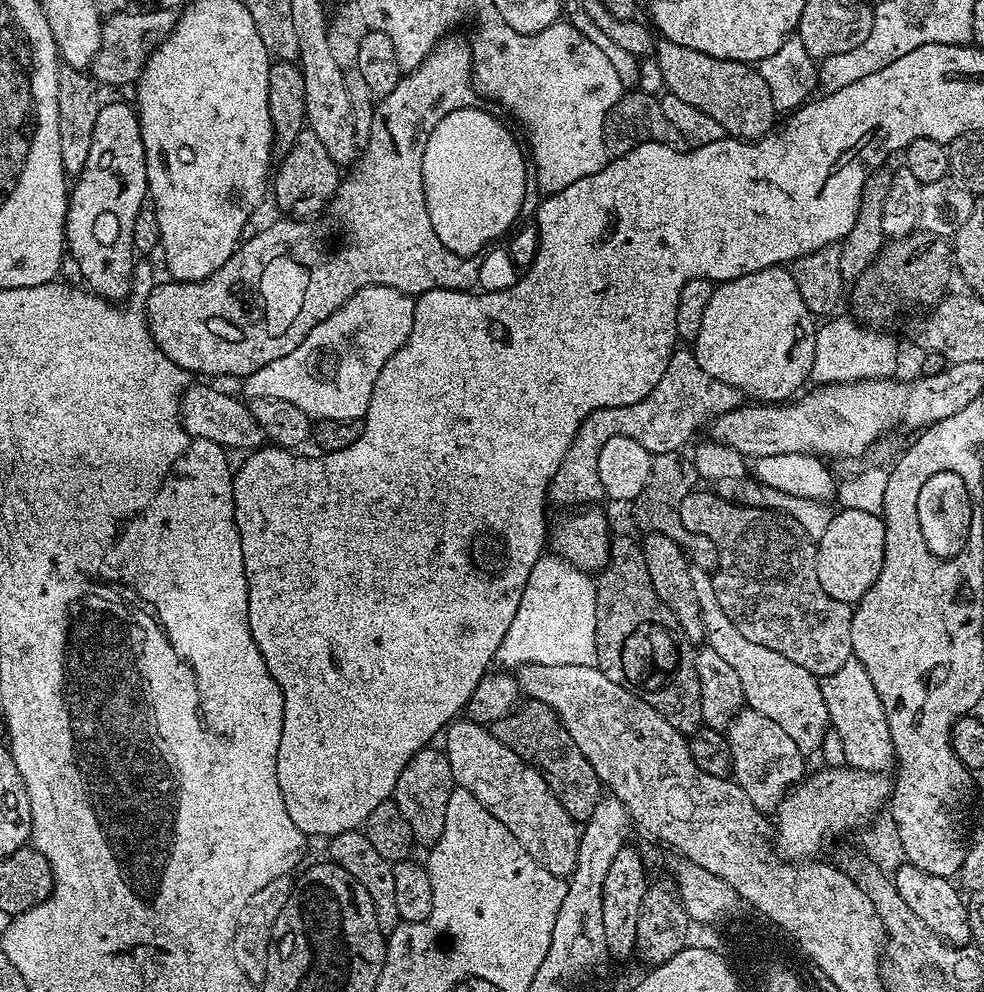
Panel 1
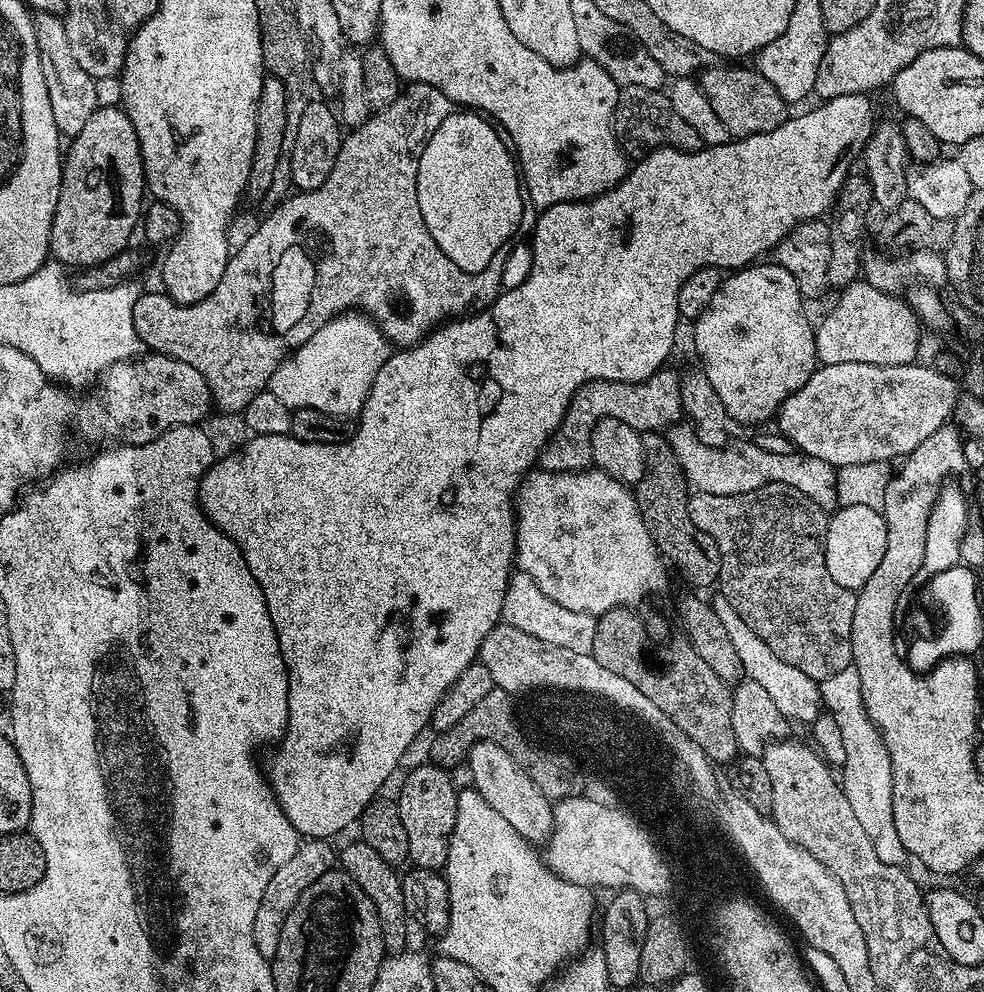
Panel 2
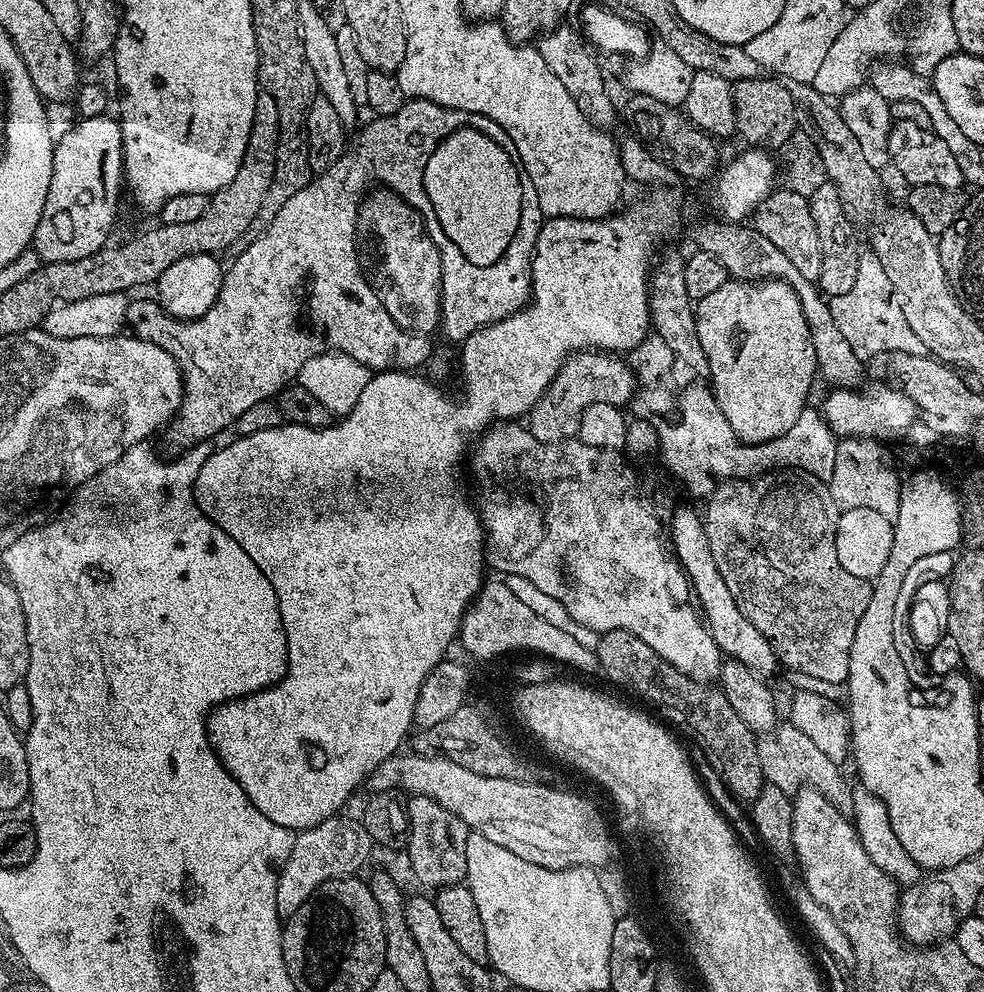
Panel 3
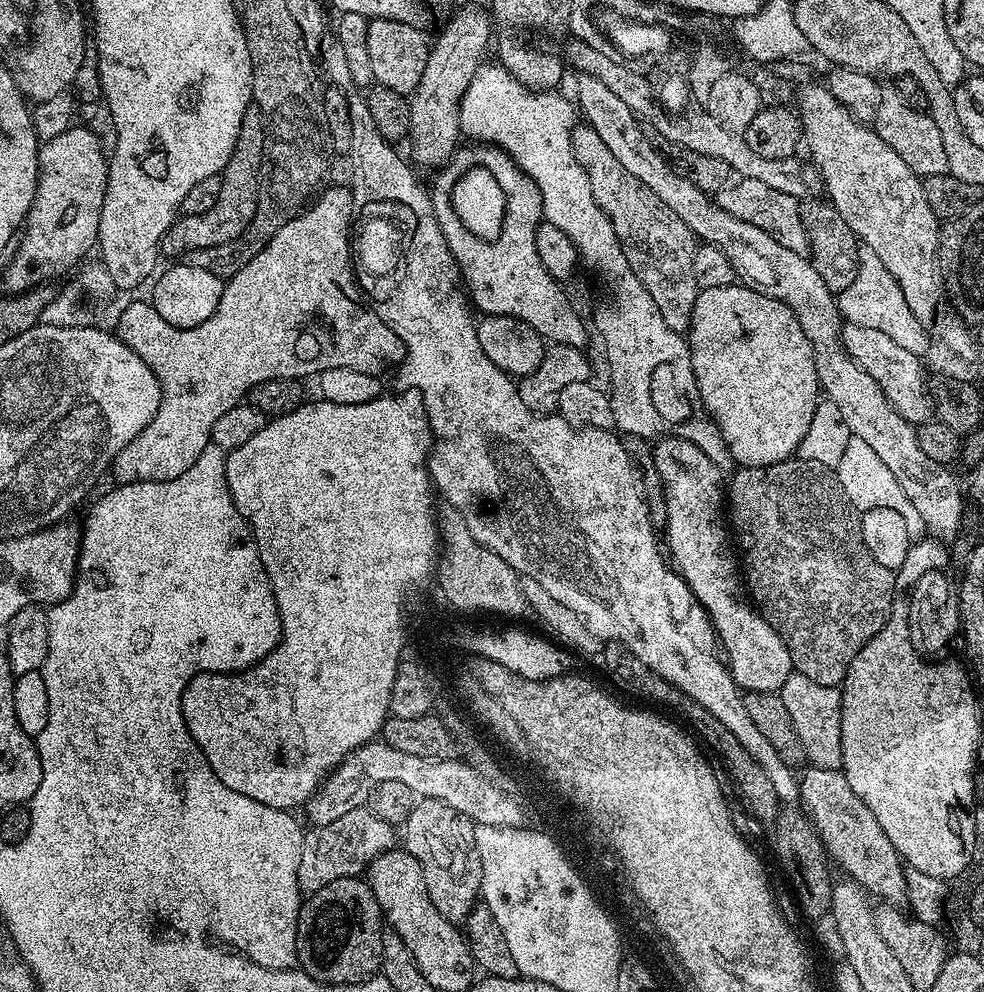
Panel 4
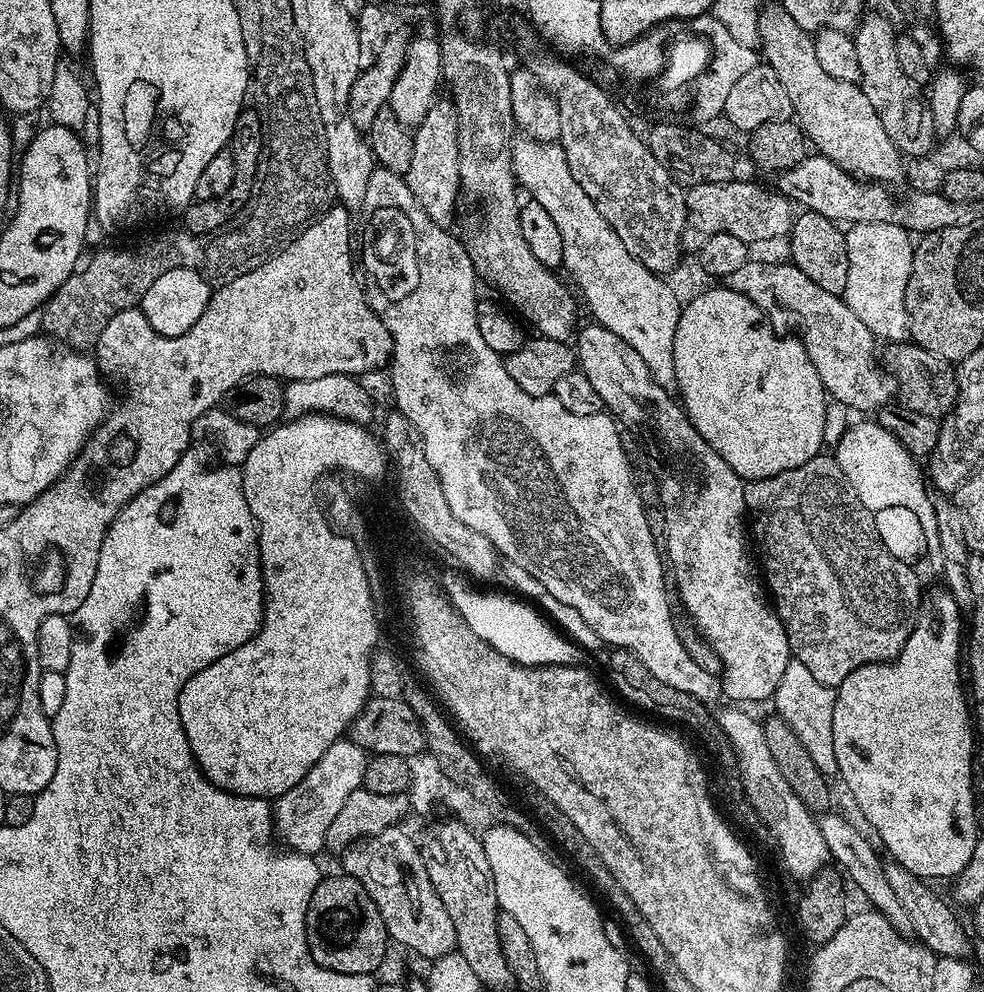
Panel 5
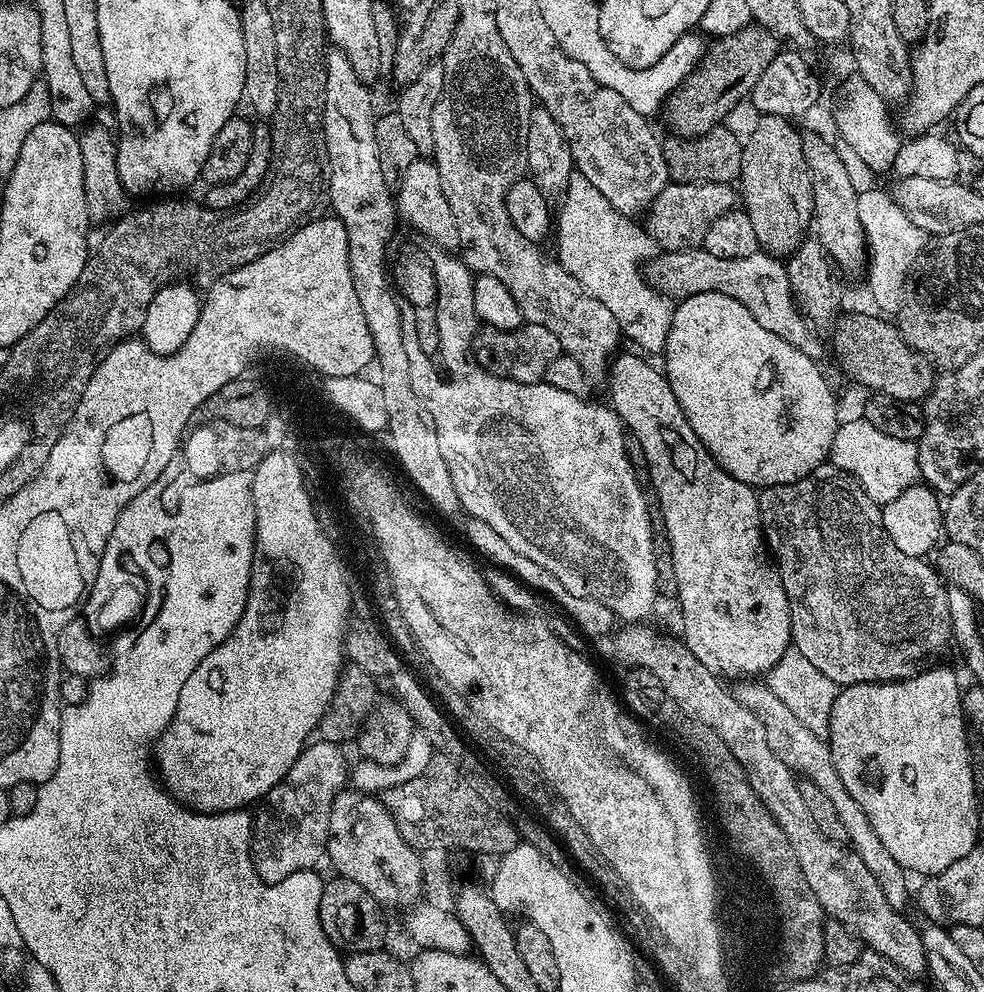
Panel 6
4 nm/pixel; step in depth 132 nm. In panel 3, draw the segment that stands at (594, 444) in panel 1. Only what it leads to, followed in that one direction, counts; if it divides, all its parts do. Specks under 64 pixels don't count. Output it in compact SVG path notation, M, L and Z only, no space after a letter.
M599 350L574 352L564 361L542 398L538 398L528 411L527 430L543 444L560 444L563 440L579 437L582 410L586 410L586 406L594 402L627 405L635 396L636 389L636 376L627 361L619 355Z

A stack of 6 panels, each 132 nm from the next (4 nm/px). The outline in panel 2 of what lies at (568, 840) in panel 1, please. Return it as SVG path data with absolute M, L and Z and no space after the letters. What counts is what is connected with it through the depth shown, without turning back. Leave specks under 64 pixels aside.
M489 740L478 742L468 752L467 768L478 794L482 794L482 798L486 798L486 802L490 802L490 806L494 806L494 810L498 810L498 814L502 814L502 818L506 818L506 822L518 830L523 840L533 846L543 845L547 841L552 834L553 801L542 790L538 790L528 773L517 764L514 757L502 750L502 746Z

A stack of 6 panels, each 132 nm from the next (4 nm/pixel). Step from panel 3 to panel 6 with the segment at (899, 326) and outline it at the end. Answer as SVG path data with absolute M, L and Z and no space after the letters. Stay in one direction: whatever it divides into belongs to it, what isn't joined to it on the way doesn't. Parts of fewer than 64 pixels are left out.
M874 187L858 195L858 222L862 222L864 243L866 245L866 273L868 272L868 292L884 314L894 314L902 302L904 283L908 281L916 260L925 251L926 234L908 215L896 205L891 195Z

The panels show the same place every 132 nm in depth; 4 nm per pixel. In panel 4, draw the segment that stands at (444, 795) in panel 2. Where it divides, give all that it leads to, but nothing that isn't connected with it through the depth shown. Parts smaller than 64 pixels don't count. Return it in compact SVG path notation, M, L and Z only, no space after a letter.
M417 799L410 810L410 818L402 825L402 848L415 858L418 866L422 866L422 878L426 878L426 890L430 894L430 902L438 906L438 914L442 914L442 918L446 918L454 925L463 925L468 919L470 910L481 899L482 862L478 858L474 842L473 821L458 810L446 806L446 802L441 800Z

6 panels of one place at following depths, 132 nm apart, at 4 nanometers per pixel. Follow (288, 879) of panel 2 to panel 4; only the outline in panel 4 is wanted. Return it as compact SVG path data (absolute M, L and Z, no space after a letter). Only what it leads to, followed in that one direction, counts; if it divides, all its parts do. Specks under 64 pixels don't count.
M367 806L350 810L342 818L329 824L317 824L309 827L304 833L302 858L298 858L298 882L301 893L311 894L338 882L338 878L360 876L368 865L374 862L383 852L389 851L397 843L398 836L393 825L382 822Z

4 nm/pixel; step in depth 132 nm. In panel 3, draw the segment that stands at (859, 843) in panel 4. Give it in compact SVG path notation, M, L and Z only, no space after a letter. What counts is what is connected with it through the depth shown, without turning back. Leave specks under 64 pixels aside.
M791 722L777 723L775 729L761 735L758 740L758 758L762 762L762 774L767 783L778 786L789 794L805 788L816 788L830 803L844 810L851 805L852 792L844 781L841 765L830 762L802 730L798 730Z

